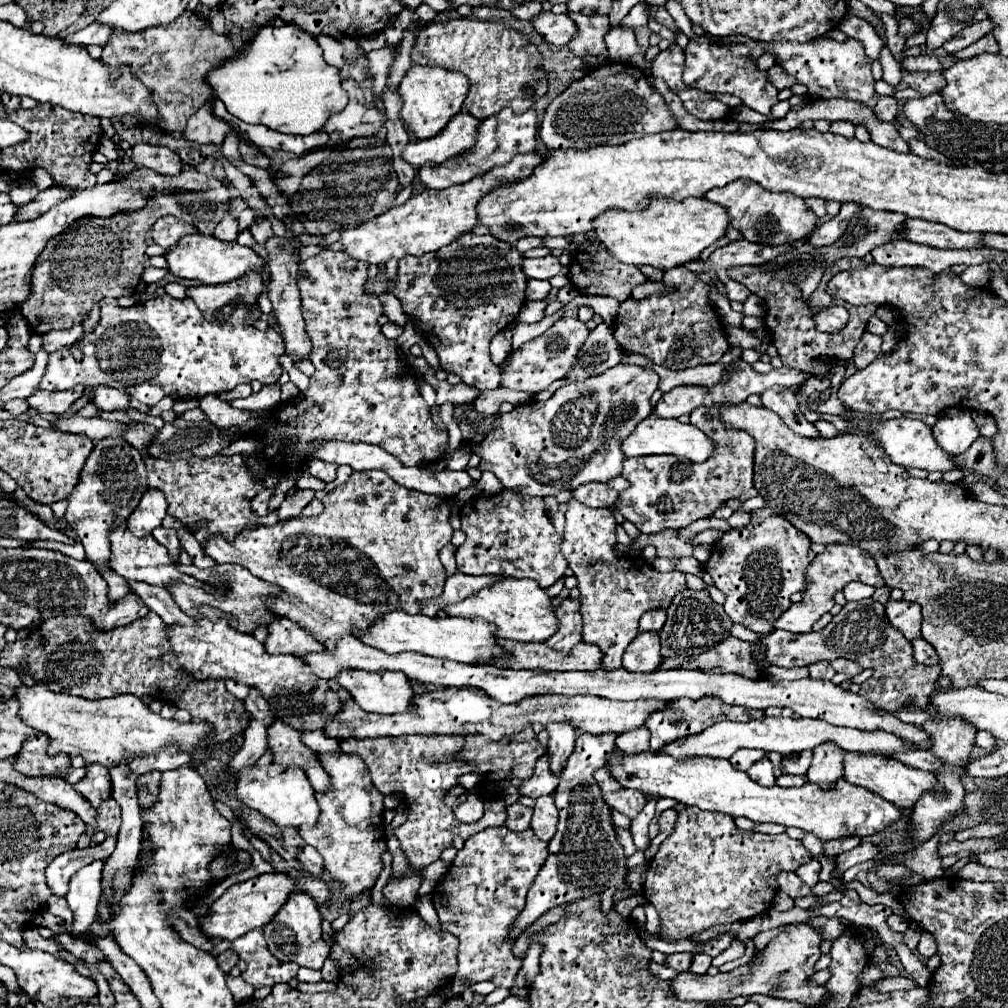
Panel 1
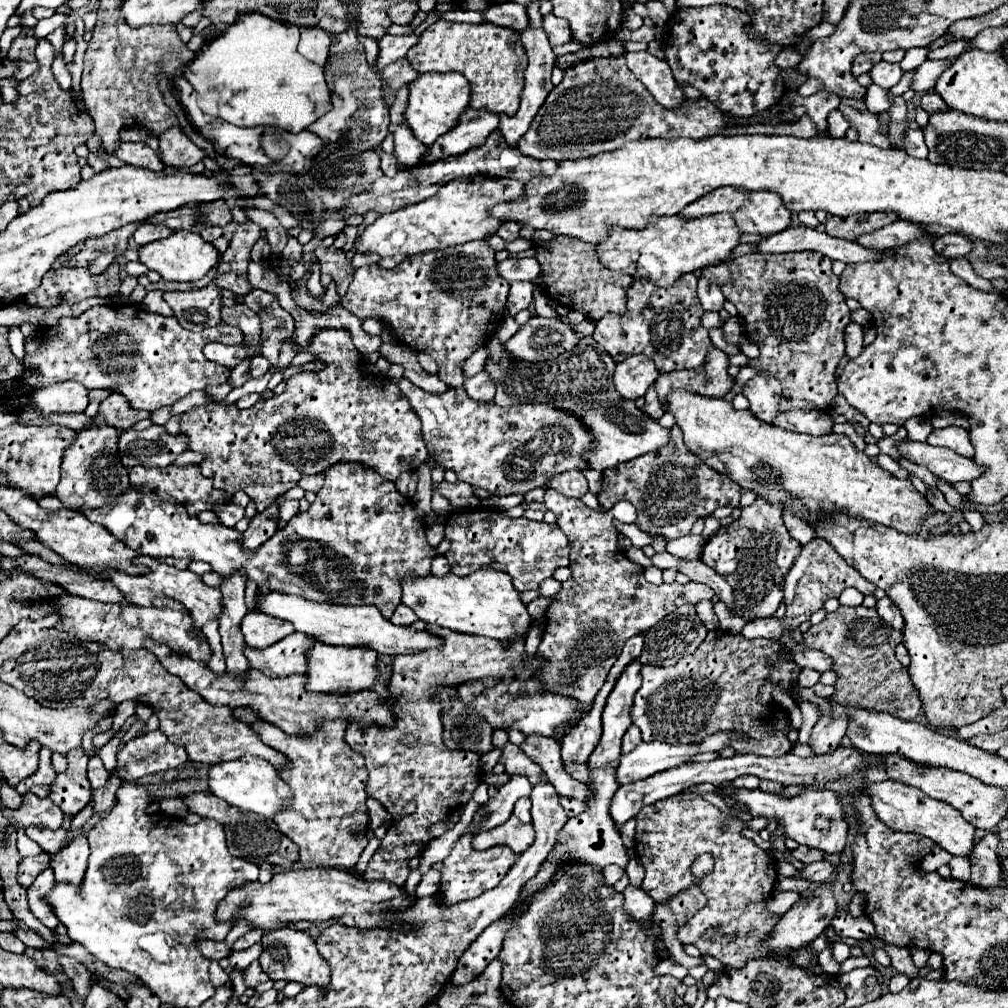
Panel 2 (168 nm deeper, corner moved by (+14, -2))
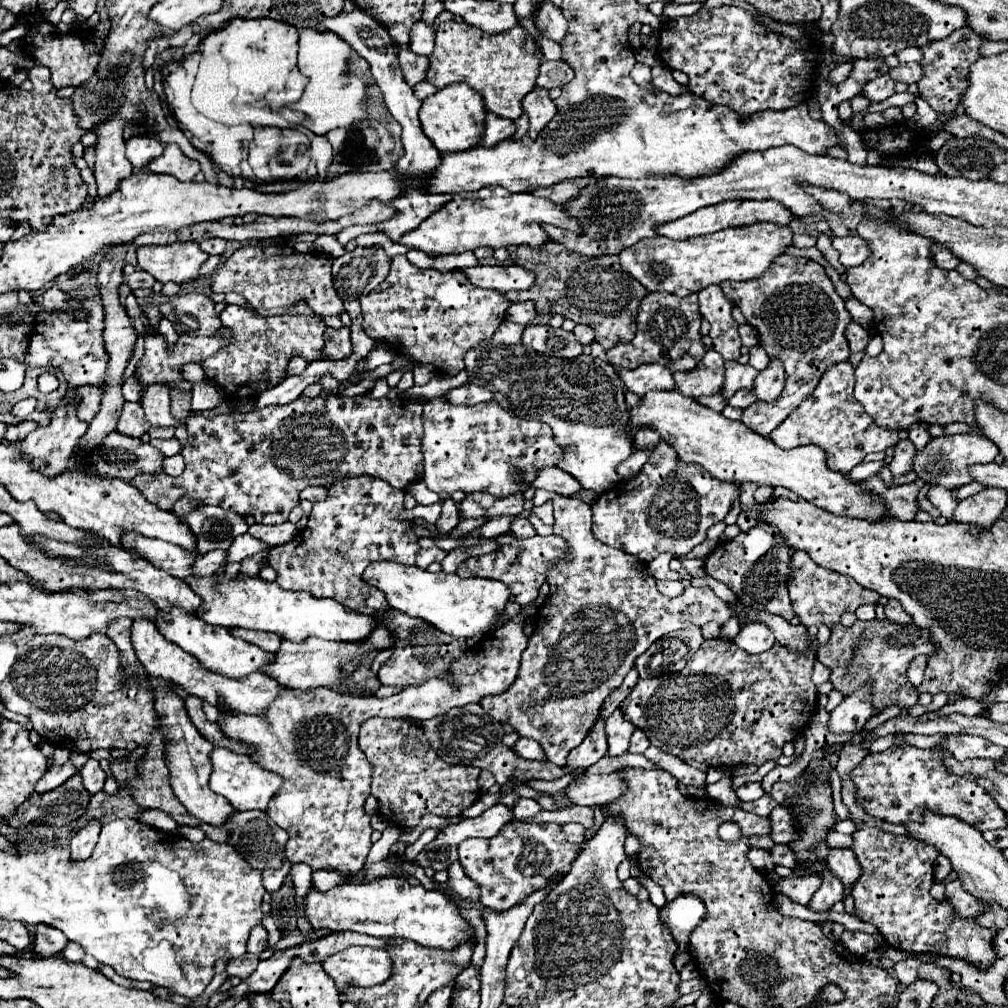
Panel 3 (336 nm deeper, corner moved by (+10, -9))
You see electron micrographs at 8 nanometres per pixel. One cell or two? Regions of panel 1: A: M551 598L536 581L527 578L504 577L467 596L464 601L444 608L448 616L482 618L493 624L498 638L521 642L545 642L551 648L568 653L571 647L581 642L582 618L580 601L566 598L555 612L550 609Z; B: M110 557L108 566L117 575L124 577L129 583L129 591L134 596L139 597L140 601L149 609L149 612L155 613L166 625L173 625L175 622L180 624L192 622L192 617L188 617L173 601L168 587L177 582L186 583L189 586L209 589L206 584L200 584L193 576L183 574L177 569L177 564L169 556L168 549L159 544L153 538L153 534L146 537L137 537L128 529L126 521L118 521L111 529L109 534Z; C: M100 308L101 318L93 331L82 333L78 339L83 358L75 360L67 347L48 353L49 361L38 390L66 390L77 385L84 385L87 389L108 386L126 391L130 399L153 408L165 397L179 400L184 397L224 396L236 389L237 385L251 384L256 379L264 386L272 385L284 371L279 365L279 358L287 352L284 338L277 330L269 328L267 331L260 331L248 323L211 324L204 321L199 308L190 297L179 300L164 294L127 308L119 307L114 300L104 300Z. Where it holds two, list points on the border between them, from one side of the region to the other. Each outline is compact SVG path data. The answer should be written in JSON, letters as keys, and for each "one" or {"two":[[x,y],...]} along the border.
{"A":{"two":[[554,612],[557,627],[543,641]]},"B":{"two":[[127,580],[141,580],[167,588]]},"C":"one"}

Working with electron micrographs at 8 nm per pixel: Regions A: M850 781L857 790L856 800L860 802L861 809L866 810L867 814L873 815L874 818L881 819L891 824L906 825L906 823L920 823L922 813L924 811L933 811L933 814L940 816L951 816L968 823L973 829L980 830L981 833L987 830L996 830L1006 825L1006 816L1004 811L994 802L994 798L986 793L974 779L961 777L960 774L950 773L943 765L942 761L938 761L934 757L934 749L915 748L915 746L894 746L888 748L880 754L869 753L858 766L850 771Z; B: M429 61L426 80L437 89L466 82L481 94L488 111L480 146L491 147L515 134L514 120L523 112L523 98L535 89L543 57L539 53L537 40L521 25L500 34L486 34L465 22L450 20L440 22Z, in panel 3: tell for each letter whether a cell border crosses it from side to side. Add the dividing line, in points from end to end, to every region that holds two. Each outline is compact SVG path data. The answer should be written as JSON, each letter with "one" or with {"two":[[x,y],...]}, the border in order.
{"A":"one","B":{"two":[[488,111],[501,115],[513,120]]}}

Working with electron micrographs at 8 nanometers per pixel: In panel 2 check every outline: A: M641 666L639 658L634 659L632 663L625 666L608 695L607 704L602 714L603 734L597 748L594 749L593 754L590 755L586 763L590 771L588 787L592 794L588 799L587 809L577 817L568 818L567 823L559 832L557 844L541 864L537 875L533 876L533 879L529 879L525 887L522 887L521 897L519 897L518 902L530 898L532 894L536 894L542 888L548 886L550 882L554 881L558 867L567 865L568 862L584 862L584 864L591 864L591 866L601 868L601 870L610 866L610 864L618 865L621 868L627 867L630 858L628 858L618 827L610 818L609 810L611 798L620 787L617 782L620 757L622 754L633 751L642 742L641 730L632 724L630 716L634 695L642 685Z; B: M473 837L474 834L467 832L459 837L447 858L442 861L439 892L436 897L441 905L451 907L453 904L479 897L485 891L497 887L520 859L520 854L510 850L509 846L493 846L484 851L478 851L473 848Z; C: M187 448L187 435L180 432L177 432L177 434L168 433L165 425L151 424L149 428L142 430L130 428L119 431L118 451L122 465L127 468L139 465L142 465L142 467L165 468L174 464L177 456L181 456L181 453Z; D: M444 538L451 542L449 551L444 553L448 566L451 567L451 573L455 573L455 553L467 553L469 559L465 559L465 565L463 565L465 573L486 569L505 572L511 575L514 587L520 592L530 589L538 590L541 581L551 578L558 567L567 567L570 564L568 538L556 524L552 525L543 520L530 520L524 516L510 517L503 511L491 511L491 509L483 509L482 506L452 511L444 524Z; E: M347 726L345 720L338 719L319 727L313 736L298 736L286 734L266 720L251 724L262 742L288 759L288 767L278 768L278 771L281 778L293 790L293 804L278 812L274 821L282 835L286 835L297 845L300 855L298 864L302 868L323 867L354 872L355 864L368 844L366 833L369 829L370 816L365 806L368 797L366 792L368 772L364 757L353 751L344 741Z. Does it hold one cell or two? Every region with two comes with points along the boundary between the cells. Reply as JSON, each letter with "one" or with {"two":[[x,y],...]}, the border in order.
{"A":{"two":[[631,723],[621,738],[622,753]]},"B":"one","C":"one","D":"one","E":"one"}

